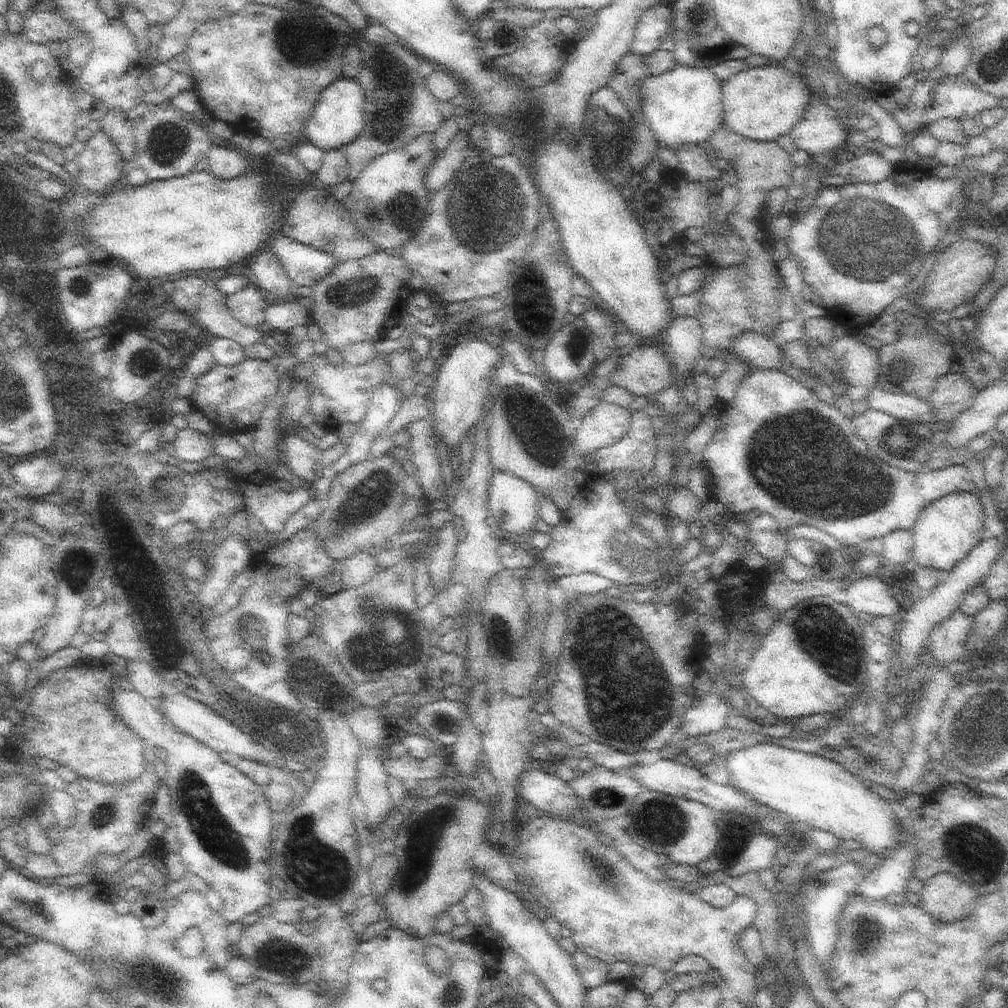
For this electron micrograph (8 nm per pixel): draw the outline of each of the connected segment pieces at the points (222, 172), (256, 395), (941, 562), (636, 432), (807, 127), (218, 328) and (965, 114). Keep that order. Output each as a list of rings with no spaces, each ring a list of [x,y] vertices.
[[[213,145],[207,158],[209,170],[222,179],[238,178],[246,172],[248,166],[244,153],[236,148]]]
[[[246,358],[240,365],[223,366],[214,362],[210,372],[206,372],[200,380],[196,390],[188,396],[194,400],[196,410],[202,412],[214,426],[218,426],[228,435],[244,432],[248,428],[255,428],[261,416],[266,413],[266,407],[279,404],[282,397],[279,388],[279,368],[262,359]]]
[[[957,492],[939,498],[922,511],[911,533],[915,540],[913,562],[950,573],[988,536],[980,497],[974,493]]]
[[[633,411],[626,436],[594,454],[599,470],[640,472],[644,478],[648,477],[656,463],[659,444],[656,433],[647,413]]]
[[[813,98],[791,137],[799,149],[812,157],[814,154],[839,152],[848,146],[849,133],[841,125],[834,109]]]
[[[190,275],[186,278],[179,279],[174,282],[176,290],[171,297],[172,302],[178,310],[186,312],[193,321],[200,325],[203,329],[209,331],[216,337],[225,337],[238,342],[243,348],[254,344],[264,343],[269,337],[268,334],[258,331],[256,328],[244,326],[237,322],[228,310],[227,296],[224,292],[220,292],[214,283],[208,279],[202,279],[200,276]]]
[[[963,74],[946,76],[934,89],[929,107],[923,109],[922,126],[928,127],[944,117],[960,122],[979,120],[982,112],[1000,105],[999,98],[976,88]]]

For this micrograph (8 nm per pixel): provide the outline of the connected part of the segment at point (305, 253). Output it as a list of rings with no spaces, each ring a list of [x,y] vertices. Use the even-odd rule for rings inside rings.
[[[286,235],[273,236],[268,242],[272,252],[287,270],[294,287],[314,287],[338,264],[332,254],[302,244]]]

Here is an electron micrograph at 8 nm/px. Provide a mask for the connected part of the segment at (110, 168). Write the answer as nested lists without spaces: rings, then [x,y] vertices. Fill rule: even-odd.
[[[101,130],[79,147],[76,163],[80,172],[70,186],[98,195],[107,194],[113,189],[124,164],[116,144]]]

